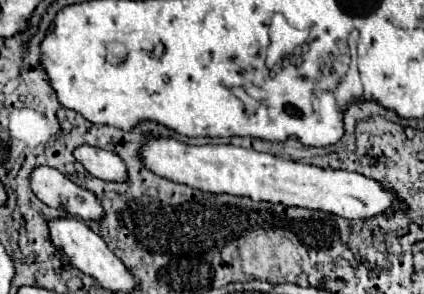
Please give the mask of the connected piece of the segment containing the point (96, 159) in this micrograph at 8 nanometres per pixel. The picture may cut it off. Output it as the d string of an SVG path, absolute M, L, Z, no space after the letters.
M79 146L75 150L75 158L95 178L101 178L105 182L125 182L125 180L129 180L125 162L113 152L93 148L93 146Z

